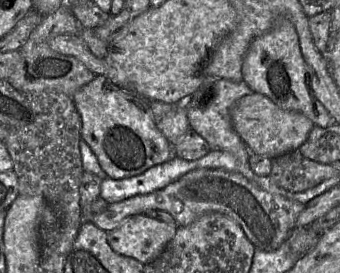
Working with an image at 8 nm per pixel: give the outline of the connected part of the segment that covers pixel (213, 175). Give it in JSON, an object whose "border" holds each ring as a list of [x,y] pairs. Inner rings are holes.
{"border":[[[204,168],[189,171],[162,189],[110,203],[103,211],[93,214],[88,221],[110,232],[127,218],[154,209],[170,213],[179,227],[190,225],[205,213],[216,212],[238,223],[256,249],[270,252],[278,249],[296,228],[297,218],[305,205],[265,191],[241,173]]]}

